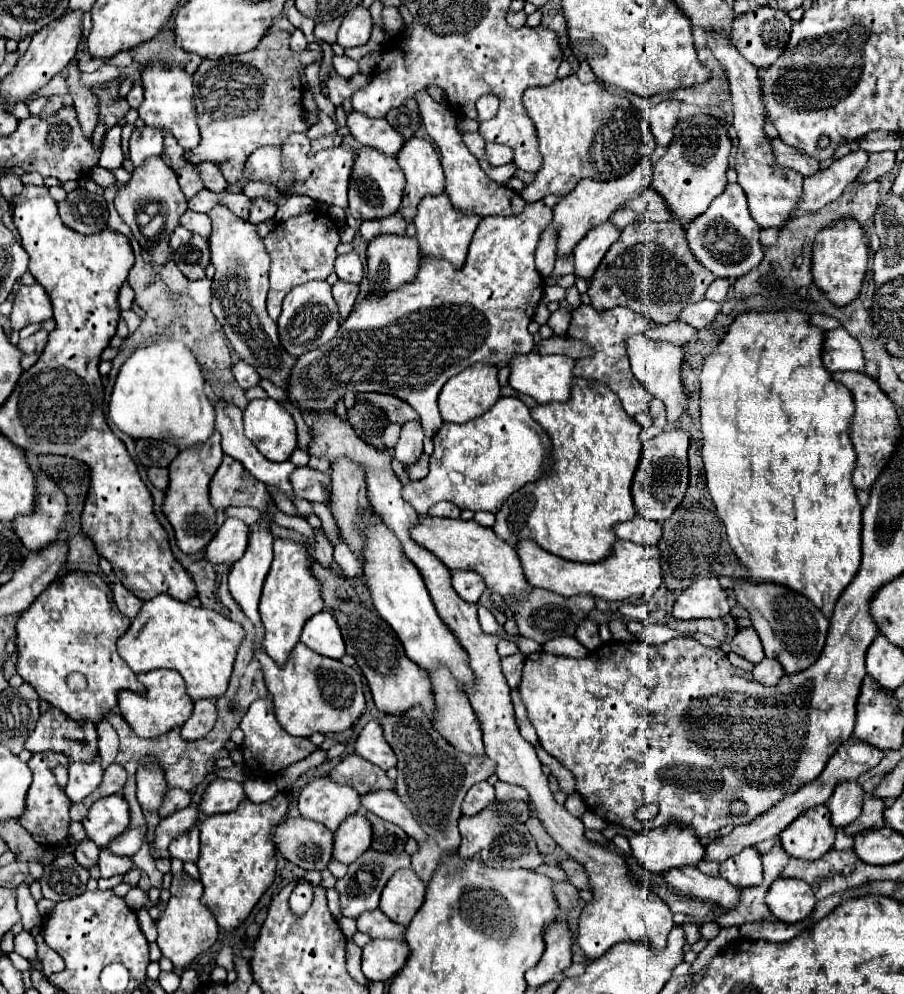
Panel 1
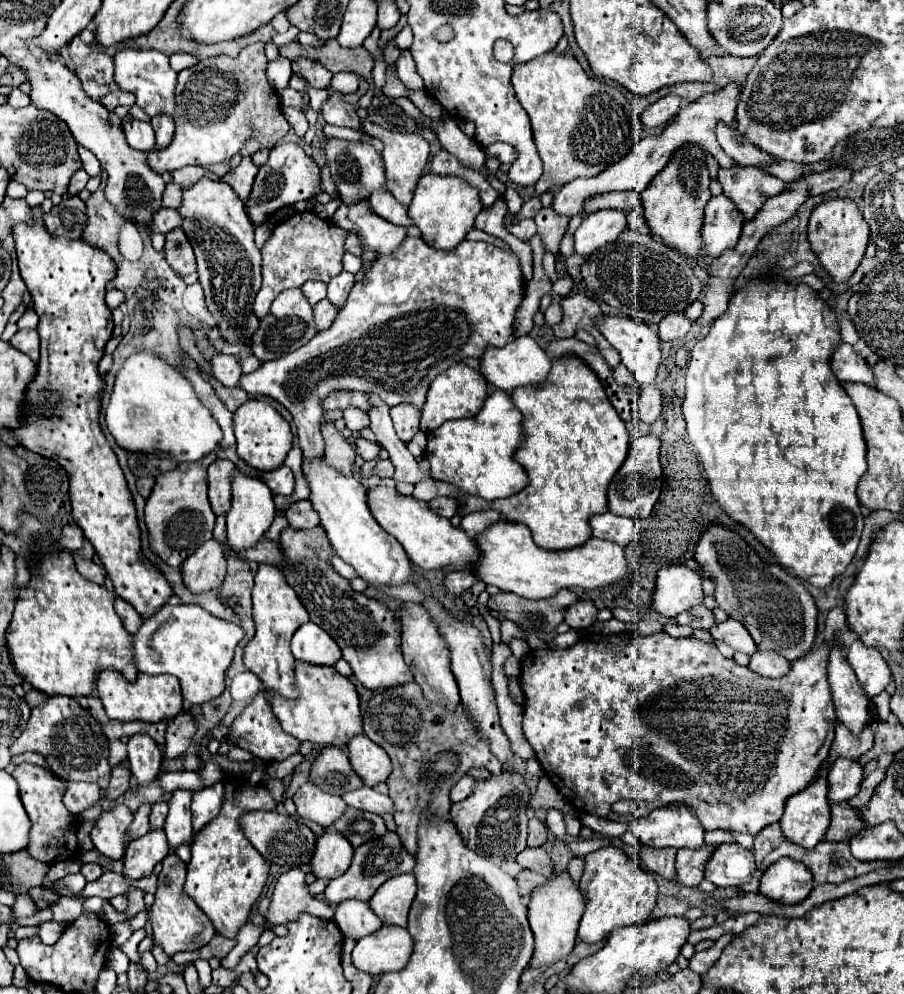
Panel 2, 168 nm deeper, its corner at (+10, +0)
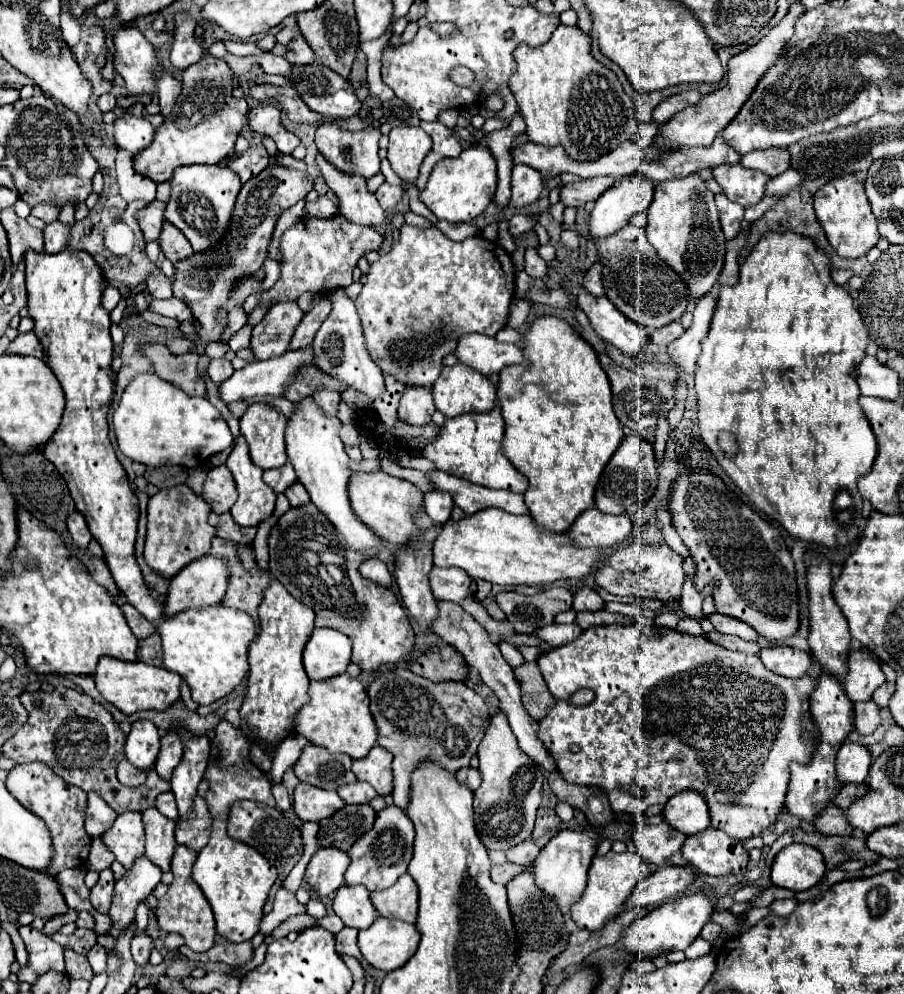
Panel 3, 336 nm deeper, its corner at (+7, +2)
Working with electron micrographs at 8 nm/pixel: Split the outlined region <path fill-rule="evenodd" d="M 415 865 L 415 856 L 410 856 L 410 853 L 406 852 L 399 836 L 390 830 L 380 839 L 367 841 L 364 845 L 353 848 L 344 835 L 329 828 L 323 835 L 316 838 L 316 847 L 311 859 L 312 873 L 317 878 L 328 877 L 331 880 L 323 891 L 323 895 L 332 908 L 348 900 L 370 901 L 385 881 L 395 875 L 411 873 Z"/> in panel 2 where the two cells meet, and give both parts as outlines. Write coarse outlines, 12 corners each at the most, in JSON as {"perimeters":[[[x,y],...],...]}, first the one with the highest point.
{"perimeters":[[[329,828],[316,838],[312,873],[330,880],[352,863],[354,848]],[[396,832],[354,848],[325,901],[368,902],[385,881],[411,873],[415,856]]]}

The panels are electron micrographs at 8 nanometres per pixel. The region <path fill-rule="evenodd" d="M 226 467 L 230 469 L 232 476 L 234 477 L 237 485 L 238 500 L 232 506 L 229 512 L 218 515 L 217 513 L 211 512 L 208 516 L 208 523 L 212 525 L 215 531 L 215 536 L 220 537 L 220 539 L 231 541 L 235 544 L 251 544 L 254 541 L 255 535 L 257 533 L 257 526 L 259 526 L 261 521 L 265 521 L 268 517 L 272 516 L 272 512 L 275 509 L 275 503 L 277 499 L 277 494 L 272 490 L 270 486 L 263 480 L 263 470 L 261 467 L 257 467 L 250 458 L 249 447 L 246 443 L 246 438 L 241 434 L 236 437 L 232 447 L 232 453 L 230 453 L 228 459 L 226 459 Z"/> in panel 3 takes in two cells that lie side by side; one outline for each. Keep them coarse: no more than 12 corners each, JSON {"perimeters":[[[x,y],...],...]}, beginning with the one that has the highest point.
{"perimeters":[[[236,437],[226,467],[237,485],[230,509],[240,526],[272,516],[277,494]],[[211,512],[215,536],[235,544],[251,544],[255,526],[240,526],[230,512]]]}

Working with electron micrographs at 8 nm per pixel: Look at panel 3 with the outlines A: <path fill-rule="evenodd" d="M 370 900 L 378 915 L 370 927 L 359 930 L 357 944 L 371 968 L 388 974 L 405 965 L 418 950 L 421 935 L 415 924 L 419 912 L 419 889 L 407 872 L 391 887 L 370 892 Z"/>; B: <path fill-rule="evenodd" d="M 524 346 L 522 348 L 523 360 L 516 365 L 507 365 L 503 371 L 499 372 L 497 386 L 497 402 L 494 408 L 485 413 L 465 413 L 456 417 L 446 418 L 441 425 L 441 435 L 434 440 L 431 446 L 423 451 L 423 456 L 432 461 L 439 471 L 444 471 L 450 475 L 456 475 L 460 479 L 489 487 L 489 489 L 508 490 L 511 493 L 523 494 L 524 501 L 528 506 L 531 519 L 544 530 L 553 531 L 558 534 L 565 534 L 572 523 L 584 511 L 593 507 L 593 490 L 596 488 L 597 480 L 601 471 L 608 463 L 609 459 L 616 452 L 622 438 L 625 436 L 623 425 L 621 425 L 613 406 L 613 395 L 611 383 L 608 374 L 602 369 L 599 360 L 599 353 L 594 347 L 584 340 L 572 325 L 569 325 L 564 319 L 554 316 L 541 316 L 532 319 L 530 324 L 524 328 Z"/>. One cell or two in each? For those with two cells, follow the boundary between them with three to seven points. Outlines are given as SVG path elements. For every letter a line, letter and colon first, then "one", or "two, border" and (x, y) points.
A: two, border (378, 914), (401, 918), (414, 924)
B: two, border (498, 403), (504, 422), (500, 449), (509, 462), (526, 479), (527, 486), (523, 493)

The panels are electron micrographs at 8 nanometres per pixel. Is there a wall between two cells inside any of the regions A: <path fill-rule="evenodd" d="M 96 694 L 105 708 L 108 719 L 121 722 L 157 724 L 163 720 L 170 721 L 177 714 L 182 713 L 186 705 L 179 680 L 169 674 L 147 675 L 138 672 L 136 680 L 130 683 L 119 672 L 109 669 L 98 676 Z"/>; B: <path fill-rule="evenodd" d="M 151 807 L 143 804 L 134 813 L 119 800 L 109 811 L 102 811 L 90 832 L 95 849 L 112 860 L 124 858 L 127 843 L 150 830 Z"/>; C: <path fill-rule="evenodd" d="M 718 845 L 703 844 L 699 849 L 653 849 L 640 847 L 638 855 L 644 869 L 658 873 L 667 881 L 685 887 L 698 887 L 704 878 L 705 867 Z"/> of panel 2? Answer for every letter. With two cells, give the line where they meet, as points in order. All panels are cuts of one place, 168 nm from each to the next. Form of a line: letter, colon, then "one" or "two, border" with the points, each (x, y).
A: one
B: two, border (133, 812), (132, 820), (125, 829), (125, 840), (127, 842)
C: two, border (677, 850), (675, 854), (676, 881)

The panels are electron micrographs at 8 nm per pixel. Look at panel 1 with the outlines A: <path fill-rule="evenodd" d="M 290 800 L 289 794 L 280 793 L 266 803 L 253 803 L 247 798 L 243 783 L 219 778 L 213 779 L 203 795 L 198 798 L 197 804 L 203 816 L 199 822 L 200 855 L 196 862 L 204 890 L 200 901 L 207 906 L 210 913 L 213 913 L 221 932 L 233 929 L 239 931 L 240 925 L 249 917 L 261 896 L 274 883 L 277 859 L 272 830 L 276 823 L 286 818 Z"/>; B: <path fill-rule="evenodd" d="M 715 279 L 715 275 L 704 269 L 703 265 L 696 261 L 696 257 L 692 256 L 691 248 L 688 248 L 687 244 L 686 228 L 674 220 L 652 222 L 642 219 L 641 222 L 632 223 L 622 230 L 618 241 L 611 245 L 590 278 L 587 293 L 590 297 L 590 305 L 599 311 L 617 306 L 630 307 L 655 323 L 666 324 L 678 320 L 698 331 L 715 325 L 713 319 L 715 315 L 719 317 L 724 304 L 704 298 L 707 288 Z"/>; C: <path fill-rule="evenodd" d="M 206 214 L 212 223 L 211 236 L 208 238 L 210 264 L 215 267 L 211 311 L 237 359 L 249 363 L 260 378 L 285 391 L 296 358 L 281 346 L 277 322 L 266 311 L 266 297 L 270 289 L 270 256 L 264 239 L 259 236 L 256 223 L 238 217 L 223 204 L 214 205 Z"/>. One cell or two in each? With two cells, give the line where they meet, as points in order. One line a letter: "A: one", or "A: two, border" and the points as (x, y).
A: two, border (246, 799), (230, 813), (217, 813), (203, 818)
B: two, border (704, 298), (696, 300), (683, 308), (678, 314), (678, 319)
C: one

